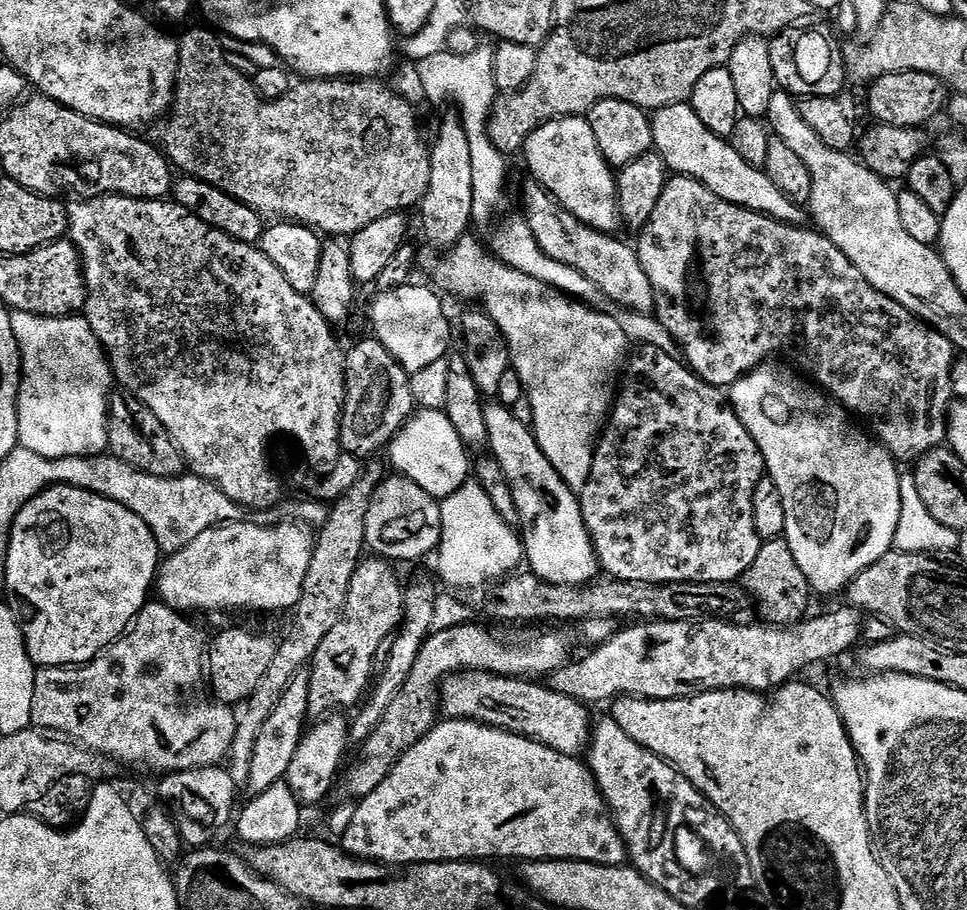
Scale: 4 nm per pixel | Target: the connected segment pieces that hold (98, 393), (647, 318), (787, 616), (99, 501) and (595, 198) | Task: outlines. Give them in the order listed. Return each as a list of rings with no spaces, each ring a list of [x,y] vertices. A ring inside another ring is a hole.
[[[12,312],[14,334],[20,347],[20,397],[18,398],[19,447],[34,450],[42,458],[82,458],[108,452],[108,402],[114,391],[108,353],[83,315],[39,316]]]
[[[523,218],[516,220],[508,220],[496,233],[492,236],[491,251],[497,260],[501,260],[506,266],[510,266],[514,270],[522,270],[522,274],[530,274],[530,278],[538,278],[538,282],[546,282],[546,286],[556,288],[559,292],[571,296],[573,299],[580,300],[590,308],[604,313],[610,318],[614,318],[626,334],[629,343],[636,346],[652,347],[662,350],[663,353],[669,354],[671,357],[679,359],[681,357],[680,348],[676,340],[664,326],[660,320],[651,313],[634,312],[627,308],[622,308],[619,304],[606,298],[602,294],[598,286],[594,282],[590,282],[588,278],[573,270],[570,266],[565,266],[562,262],[554,262],[554,258],[550,258],[538,246],[538,242],[534,238],[534,234],[530,231],[530,226]]]
[[[783,538],[761,543],[754,562],[750,562],[750,566],[744,572],[742,587],[751,599],[752,596],[756,599],[756,604],[760,607],[761,621],[773,626],[793,626],[801,623],[809,615],[808,579],[806,574],[802,574],[797,560],[794,559],[794,553],[790,551],[787,540]]]
[[[57,484],[26,502],[8,533],[8,557],[2,584],[16,599],[14,608],[26,650],[37,669],[91,664],[132,627],[136,615],[149,603],[161,563],[162,553],[154,534],[150,534],[150,526],[146,526],[138,514],[130,514],[126,506],[110,502],[110,498]]]
[[[563,116],[538,126],[526,138],[522,157],[535,183],[541,184],[578,222],[586,222],[599,232],[616,234],[621,231],[620,210],[616,197],[616,172],[602,158],[594,130],[584,116]]]

